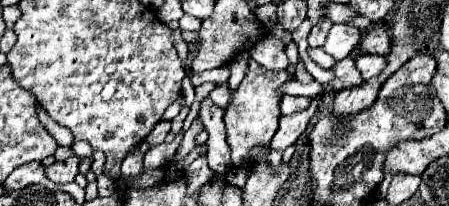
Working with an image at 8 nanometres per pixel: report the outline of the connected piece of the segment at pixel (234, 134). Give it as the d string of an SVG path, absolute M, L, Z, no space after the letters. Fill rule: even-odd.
M258 69L258 71L248 71L244 81L240 83L238 91L232 95L230 105L224 115L226 123L226 141L230 147L230 157L232 157L232 167L236 171L250 173L250 167L258 165L258 161L252 157L254 147L264 147L270 149L270 141L278 129L278 117L280 117L280 97L278 85L288 81L290 75L286 71L268 71L268 69Z

